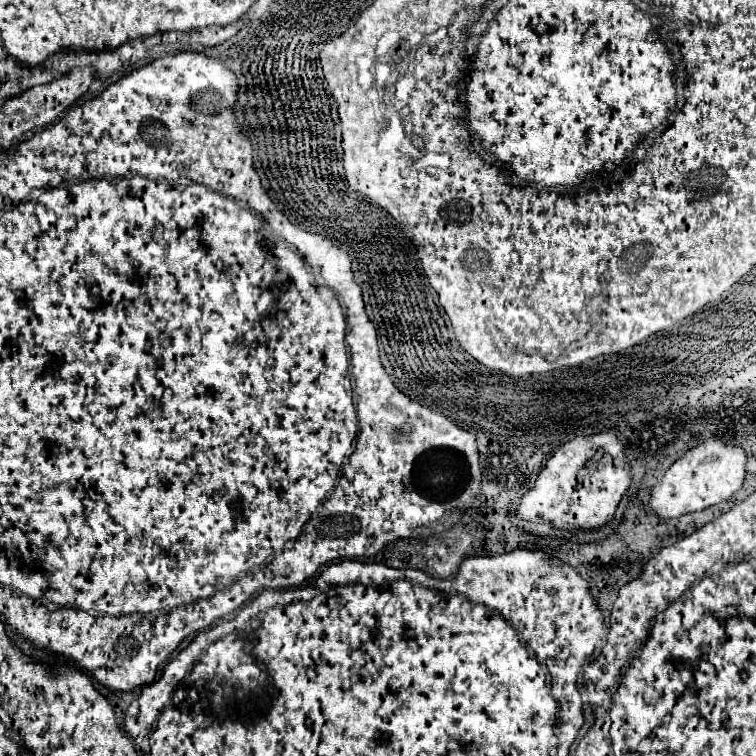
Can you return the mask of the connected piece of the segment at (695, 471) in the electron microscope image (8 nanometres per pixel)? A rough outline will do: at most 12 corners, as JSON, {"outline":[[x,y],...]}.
{"outline":[[700,442],[652,488],[664,518],[730,500],[742,488],[742,444]]}

